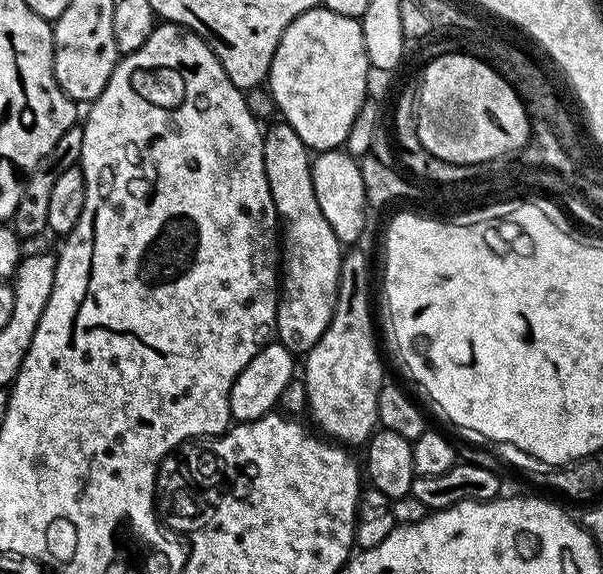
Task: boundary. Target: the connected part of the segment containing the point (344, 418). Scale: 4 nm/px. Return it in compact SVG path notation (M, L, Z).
M361 248L344 251L337 285L337 299L329 327L319 336L319 340L304 355L305 361L305 398L309 401L309 414L326 439L346 447L364 447L378 429L377 405L379 392L386 385L385 370L381 367L381 354L377 351L377 338L373 335L373 306L369 303L369 258Z

